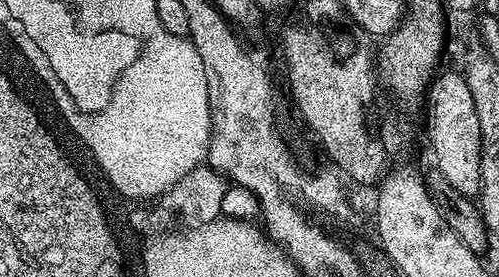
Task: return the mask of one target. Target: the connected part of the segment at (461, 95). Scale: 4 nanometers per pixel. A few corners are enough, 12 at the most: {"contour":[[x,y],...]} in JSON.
{"contour":[[462,71],[425,92],[434,167],[462,196],[479,191],[481,122]]}

